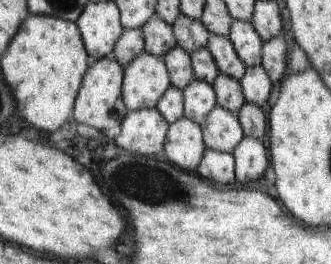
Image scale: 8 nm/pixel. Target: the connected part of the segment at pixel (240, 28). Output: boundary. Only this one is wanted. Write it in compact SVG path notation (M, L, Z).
M234 20L229 37L238 50L239 58L247 67L261 64L263 42L250 22Z

